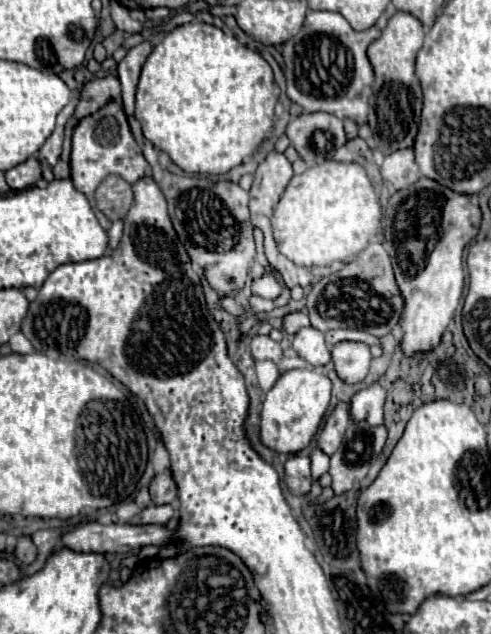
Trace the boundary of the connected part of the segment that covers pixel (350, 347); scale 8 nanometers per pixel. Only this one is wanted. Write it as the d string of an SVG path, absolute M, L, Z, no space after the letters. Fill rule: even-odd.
M338 342L332 346L332 362L344 382L356 384L368 374L370 350L362 342Z

